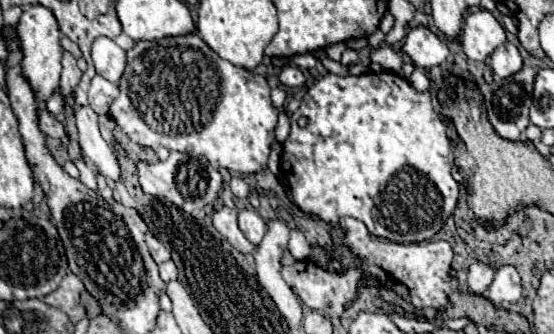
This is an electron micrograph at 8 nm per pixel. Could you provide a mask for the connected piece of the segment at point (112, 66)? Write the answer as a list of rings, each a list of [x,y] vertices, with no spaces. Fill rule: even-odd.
[[[99,36],[91,46],[91,58],[99,76],[109,82],[119,82],[125,70],[125,50],[119,48],[113,40]]]

